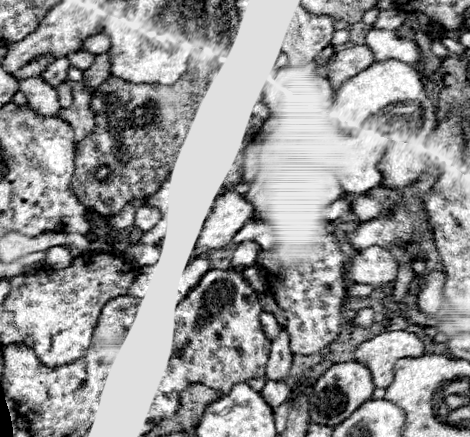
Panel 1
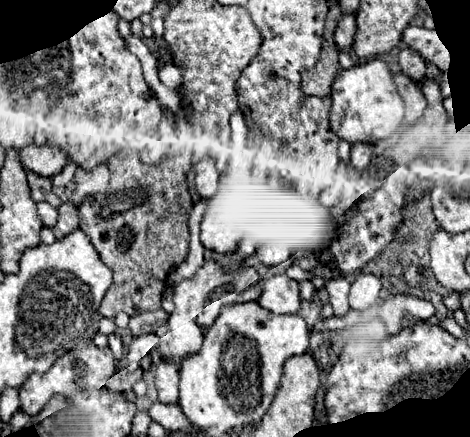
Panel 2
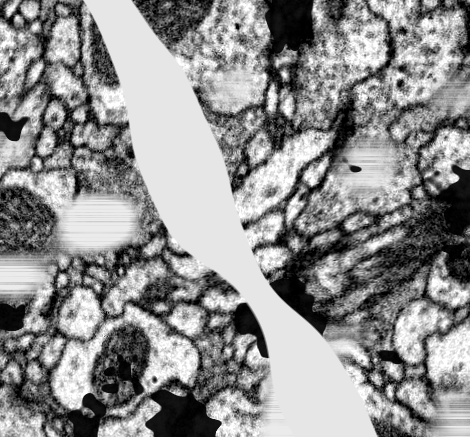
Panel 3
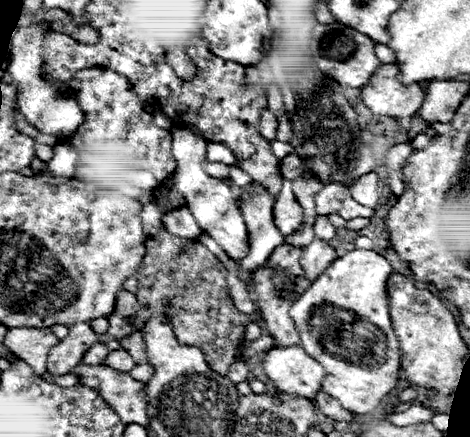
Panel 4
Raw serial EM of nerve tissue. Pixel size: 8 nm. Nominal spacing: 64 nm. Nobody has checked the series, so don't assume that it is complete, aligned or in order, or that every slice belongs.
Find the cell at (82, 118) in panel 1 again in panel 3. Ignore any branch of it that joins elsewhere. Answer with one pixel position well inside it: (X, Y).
(89, 135)

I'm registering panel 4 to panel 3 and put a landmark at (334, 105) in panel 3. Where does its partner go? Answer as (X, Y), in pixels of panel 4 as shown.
(151, 131)

